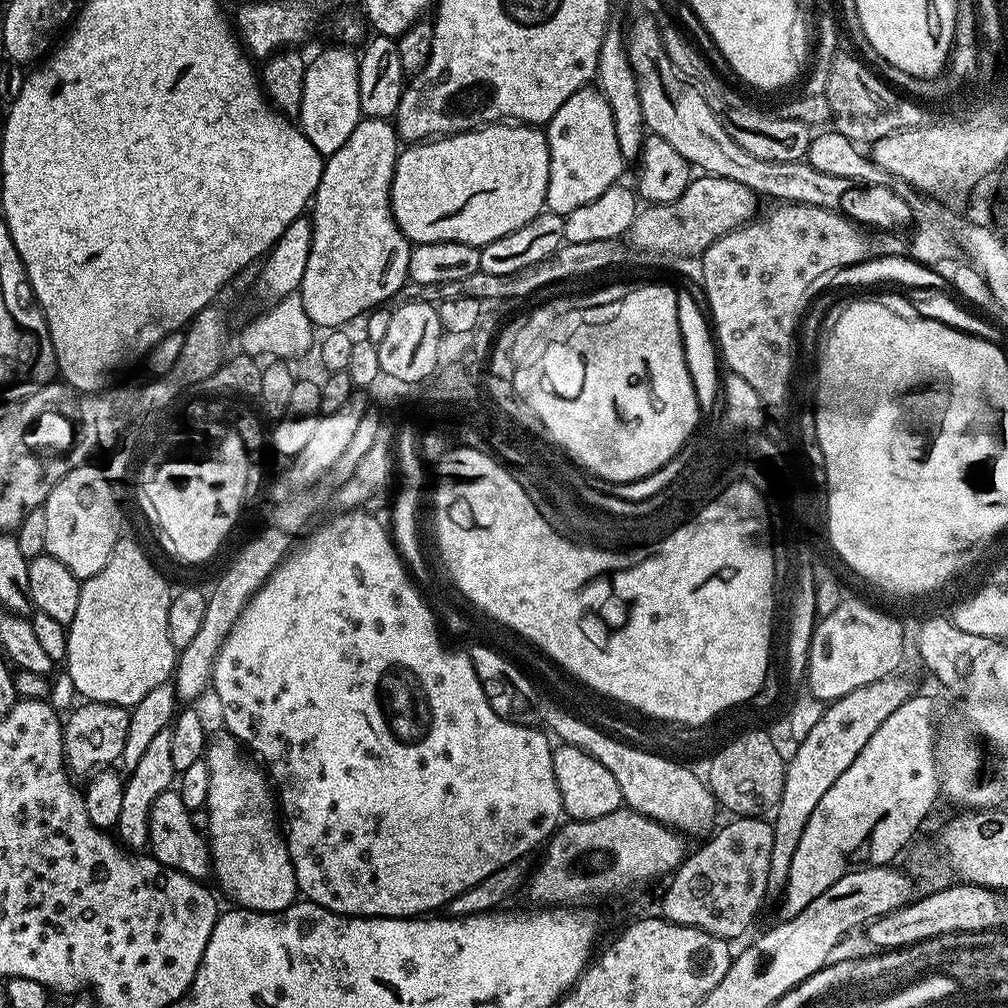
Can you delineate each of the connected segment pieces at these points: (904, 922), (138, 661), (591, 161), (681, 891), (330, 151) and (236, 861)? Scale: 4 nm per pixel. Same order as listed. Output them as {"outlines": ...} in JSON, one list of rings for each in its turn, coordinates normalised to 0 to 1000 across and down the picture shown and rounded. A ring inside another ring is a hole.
{"outlines":[[[[951,875],[933,880],[937,881],[915,890],[914,893],[913,890],[906,892],[904,897],[898,897],[896,901],[889,901],[878,909],[864,914],[859,921],[862,935],[870,937],[870,941],[884,942],[927,931],[928,928],[943,925],[977,925],[985,920],[984,904],[988,901],[988,893],[984,890],[987,889],[985,882]]],[[[121,534],[111,547],[109,558],[101,562],[97,569],[82,576],[77,589],[77,605],[71,616],[65,620],[67,628],[67,671],[80,687],[84,695],[116,698],[130,703],[153,681],[161,681],[172,674],[177,645],[169,637],[165,621],[165,609],[169,605],[171,587],[159,567],[150,560],[148,549],[135,536]]],[[[584,85],[565,93],[554,113],[542,124],[544,148],[546,149],[546,177],[542,185],[541,207],[562,215],[565,208],[589,200],[606,183],[612,182],[621,166],[610,133],[609,113],[602,97],[590,86]]],[[[735,810],[723,813],[723,817],[711,820],[697,834],[691,845],[680,848],[674,861],[666,866],[662,874],[663,882],[659,885],[658,912],[688,919],[692,923],[700,923],[712,931],[729,935],[746,917],[746,912],[754,905],[758,897],[758,889],[763,888],[762,872],[764,871],[764,847],[768,847],[768,823],[761,813],[753,810]]],[[[325,48],[313,57],[306,60],[304,77],[300,85],[300,99],[296,126],[303,137],[324,157],[331,154],[347,137],[351,125],[359,118],[357,102],[355,101],[355,69],[357,57],[345,48]]],[[[211,725],[207,729],[206,740],[202,743],[202,755],[208,768],[204,799],[204,832],[210,850],[209,864],[212,869],[214,865],[214,873],[218,876],[219,883],[230,892],[231,898],[246,901],[249,905],[279,905],[295,896],[296,882],[292,859],[286,846],[286,835],[276,813],[276,798],[272,793],[267,771],[260,765],[259,759],[249,749],[244,748],[238,735],[229,726],[217,725]]]]}

